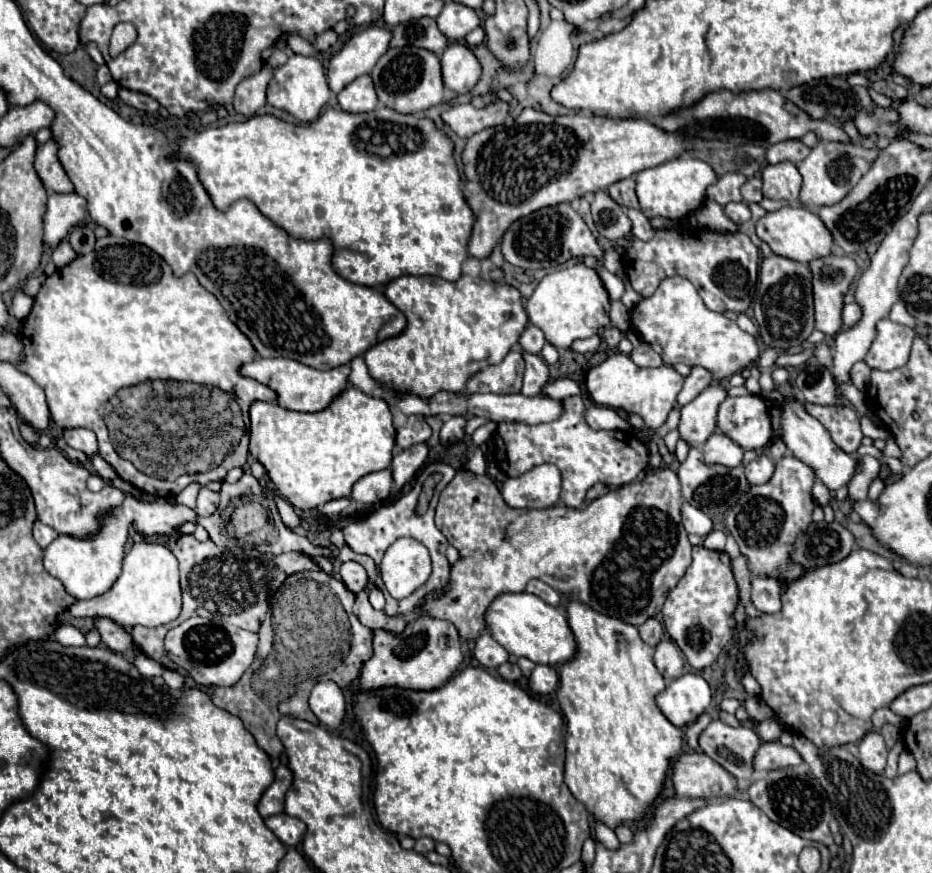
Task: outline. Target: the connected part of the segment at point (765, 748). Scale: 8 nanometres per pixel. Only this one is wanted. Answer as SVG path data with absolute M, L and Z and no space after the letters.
M770 741L762 743L756 759L754 759L754 769L756 771L772 771L780 767L798 767L802 763L802 757L794 747L786 747L780 741Z

